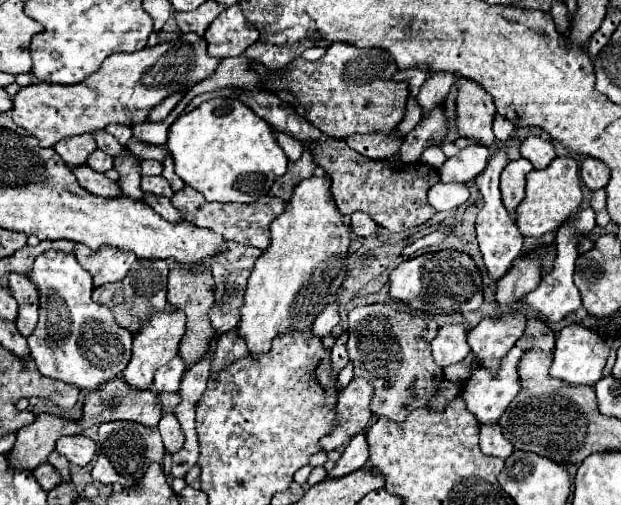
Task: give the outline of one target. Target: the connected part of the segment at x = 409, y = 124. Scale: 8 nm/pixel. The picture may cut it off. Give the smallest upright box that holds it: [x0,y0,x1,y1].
[398,98,420,136]

